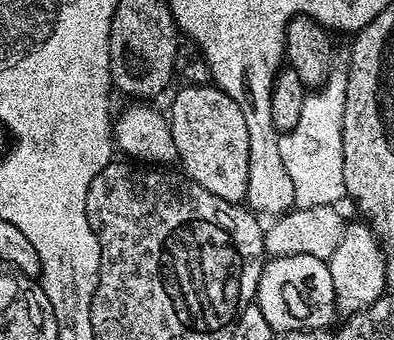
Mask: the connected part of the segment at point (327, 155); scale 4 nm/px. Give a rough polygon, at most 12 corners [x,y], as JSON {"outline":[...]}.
{"outline":[[347,68],[279,141],[298,207],[341,204]]}

